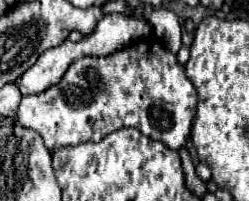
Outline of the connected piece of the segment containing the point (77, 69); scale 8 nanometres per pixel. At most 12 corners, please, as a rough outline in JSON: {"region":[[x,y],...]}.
{"region":[[143,41],[73,61],[21,99],[49,151],[135,127],[187,143],[197,101],[177,55]]}

